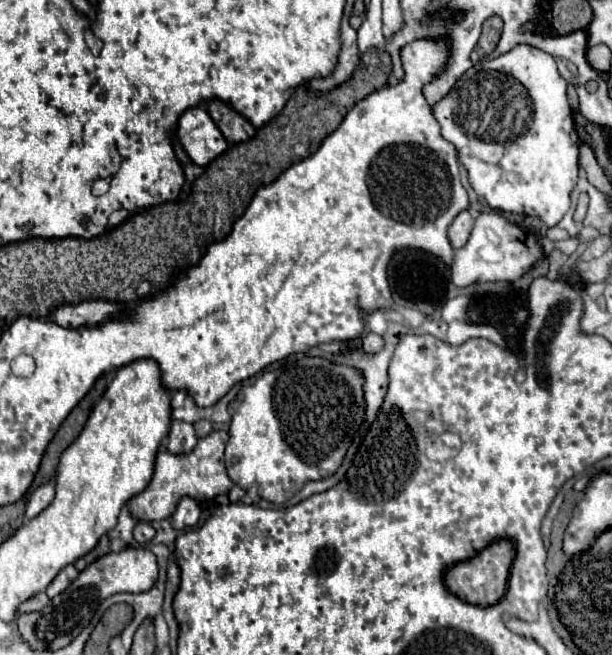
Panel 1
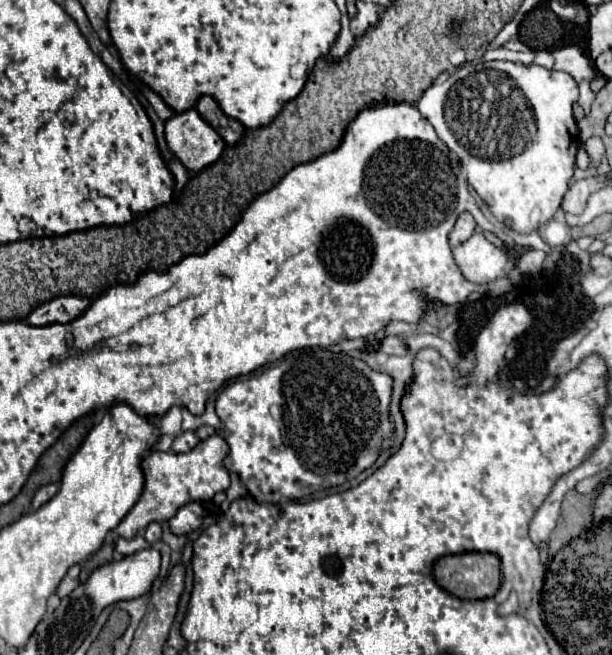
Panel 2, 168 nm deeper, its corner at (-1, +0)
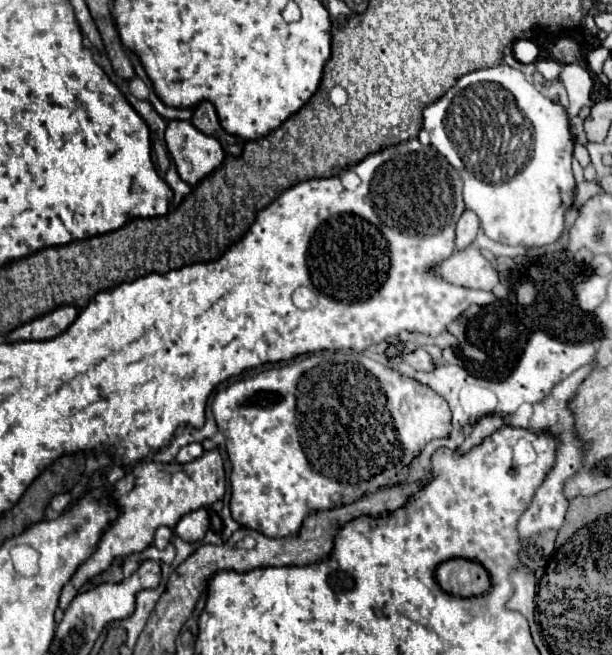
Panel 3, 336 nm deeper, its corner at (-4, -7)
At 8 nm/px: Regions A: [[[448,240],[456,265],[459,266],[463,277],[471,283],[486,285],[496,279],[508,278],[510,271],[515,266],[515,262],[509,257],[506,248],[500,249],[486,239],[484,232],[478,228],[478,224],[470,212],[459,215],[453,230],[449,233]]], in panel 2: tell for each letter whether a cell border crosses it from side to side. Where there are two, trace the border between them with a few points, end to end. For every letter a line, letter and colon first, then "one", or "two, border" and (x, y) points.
A: two, border (478, 229), (462, 243), (452, 248)

